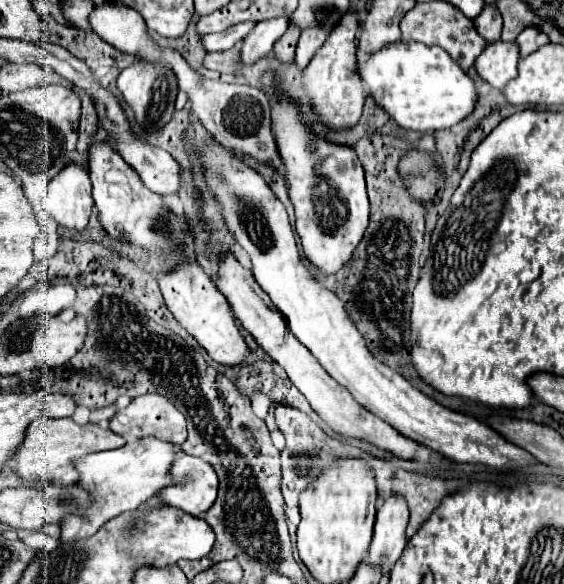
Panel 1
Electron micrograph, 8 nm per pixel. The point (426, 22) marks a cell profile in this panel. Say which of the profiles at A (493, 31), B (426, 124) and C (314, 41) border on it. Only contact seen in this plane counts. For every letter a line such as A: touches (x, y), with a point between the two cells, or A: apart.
A: touches (478, 32)
B: touches (441, 48)
C: apart

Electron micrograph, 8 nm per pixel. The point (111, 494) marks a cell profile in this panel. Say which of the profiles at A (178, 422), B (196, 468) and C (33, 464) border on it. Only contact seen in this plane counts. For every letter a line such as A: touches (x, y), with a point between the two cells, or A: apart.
A: touches (159, 439)
B: touches (170, 475)
C: touches (93, 452)

